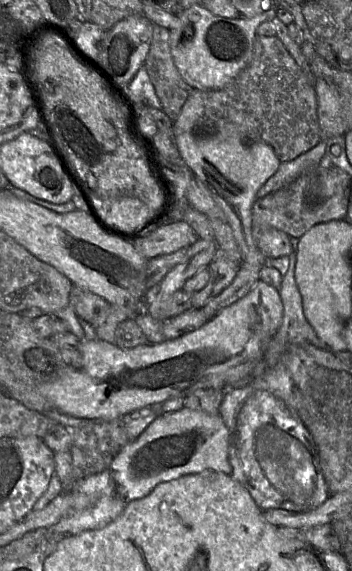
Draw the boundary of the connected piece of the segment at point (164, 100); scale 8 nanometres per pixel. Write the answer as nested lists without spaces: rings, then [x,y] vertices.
[[[153,24],[152,42],[144,65],[163,112],[174,122],[193,88],[183,80],[175,66],[169,29]]]

